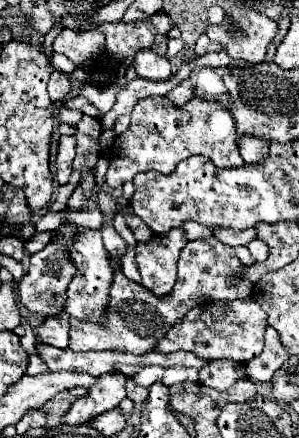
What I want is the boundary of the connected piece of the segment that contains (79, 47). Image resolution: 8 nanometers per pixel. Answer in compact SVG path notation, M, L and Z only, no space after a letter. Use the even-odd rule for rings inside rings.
M63 28L53 42L53 50L59 54L65 54L75 64L81 64L87 58L97 56L103 50L103 42L105 38L101 30L75 32L75 30Z

